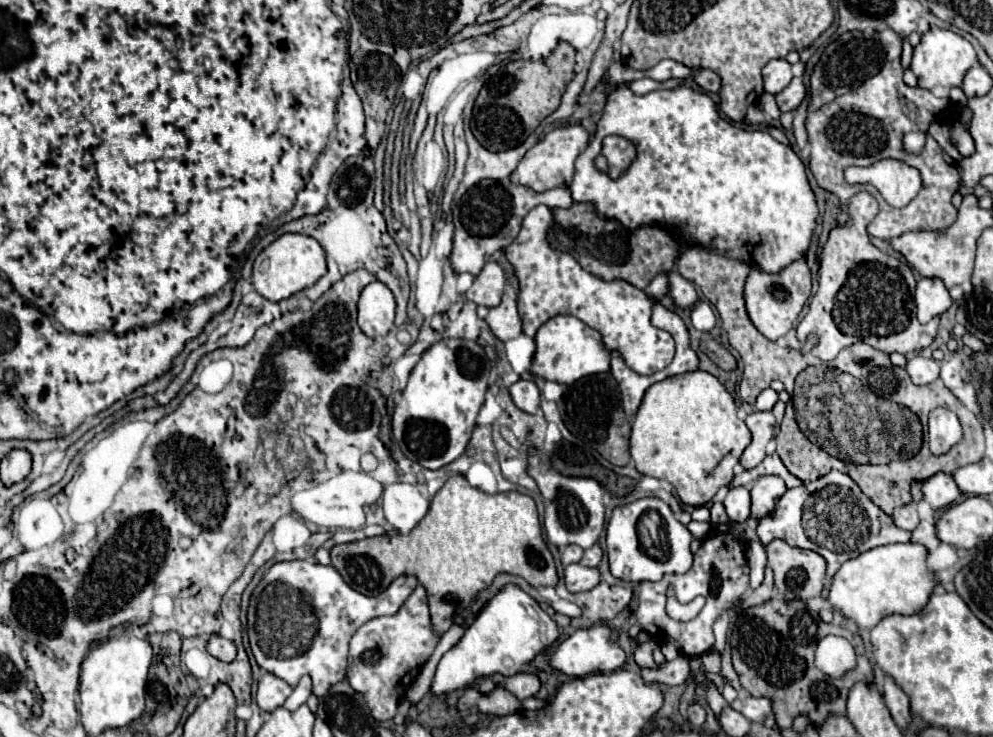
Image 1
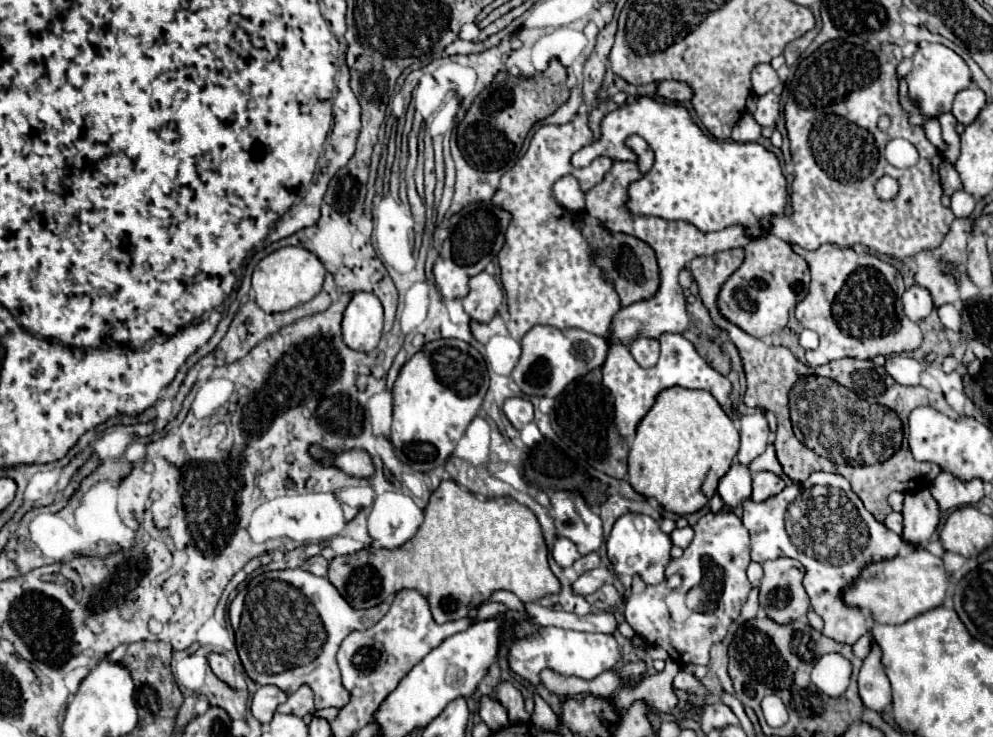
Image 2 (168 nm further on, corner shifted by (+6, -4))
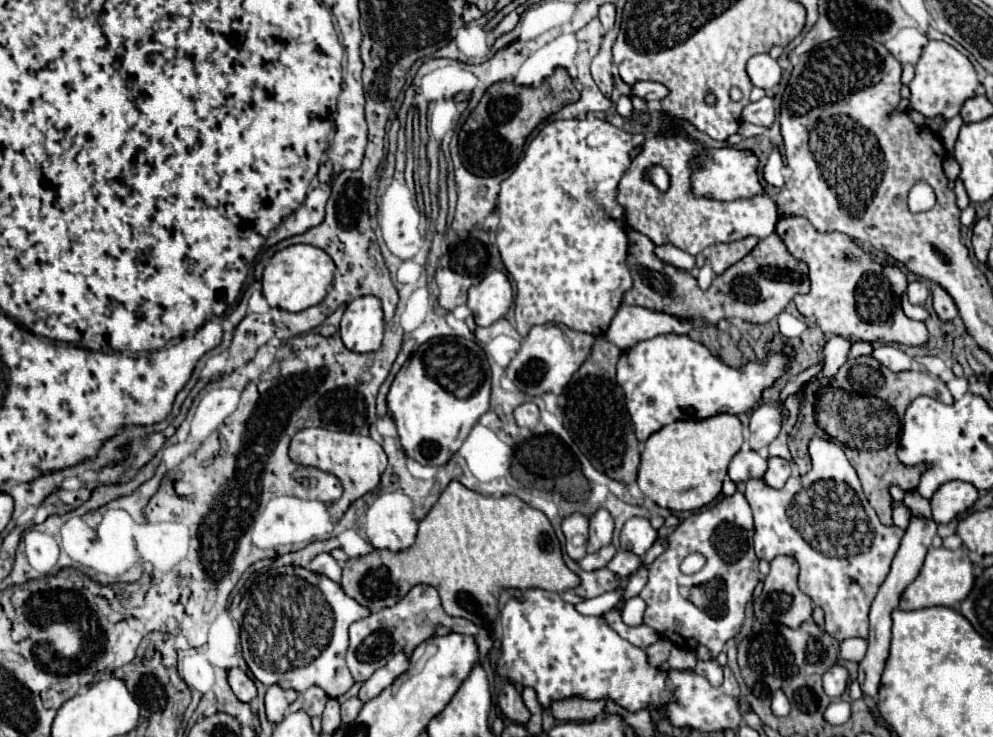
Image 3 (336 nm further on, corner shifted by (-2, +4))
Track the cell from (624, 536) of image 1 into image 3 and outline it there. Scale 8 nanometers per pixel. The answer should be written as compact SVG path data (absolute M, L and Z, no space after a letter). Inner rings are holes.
M631 518L621 530L621 548L643 556L657 540L657 530L651 528L647 518Z

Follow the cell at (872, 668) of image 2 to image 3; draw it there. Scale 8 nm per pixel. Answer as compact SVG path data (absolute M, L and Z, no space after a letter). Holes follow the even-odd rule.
M911 518L909 526L905 530L905 536L901 540L901 546L899 546L899 550L897 550L897 554L891 562L891 570L889 570L883 586L879 588L873 604L871 604L871 612L869 612L869 650L867 650L867 656L863 658L863 664L859 662L859 684L861 684L861 690L867 696L877 696L877 690L879 690L879 678L883 674L883 666L885 666L885 660L887 660L887 654L889 654L889 642L891 642L891 612L897 608L903 590L917 578L917 574L923 566L925 554L931 548L931 540L933 540L935 534L937 534L937 524L933 520Z

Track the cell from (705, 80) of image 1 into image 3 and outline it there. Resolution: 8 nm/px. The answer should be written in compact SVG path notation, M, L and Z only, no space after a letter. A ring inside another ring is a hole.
M635 82L631 86L631 96L643 98L647 102L661 100L667 96L667 88L663 84L657 84L657 82Z

